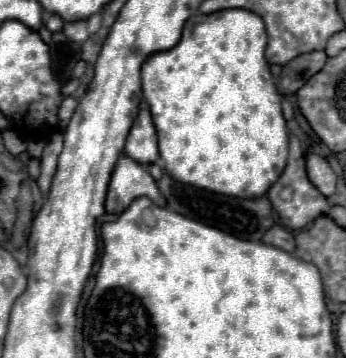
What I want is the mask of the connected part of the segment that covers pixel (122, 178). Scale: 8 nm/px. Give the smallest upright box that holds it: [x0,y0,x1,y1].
[106,156,166,214]

